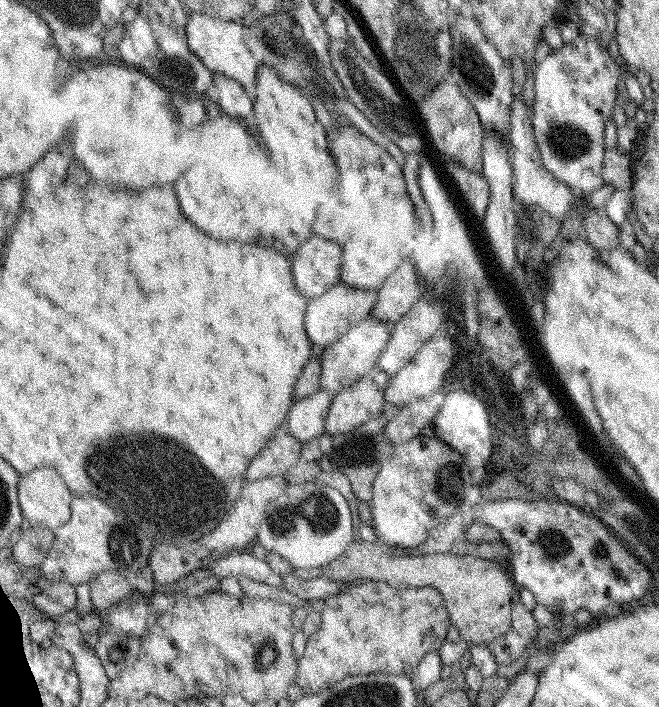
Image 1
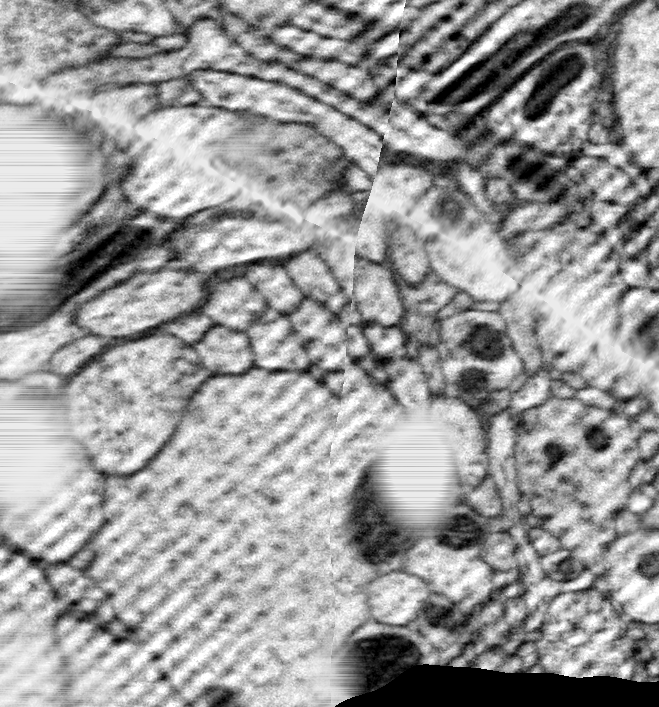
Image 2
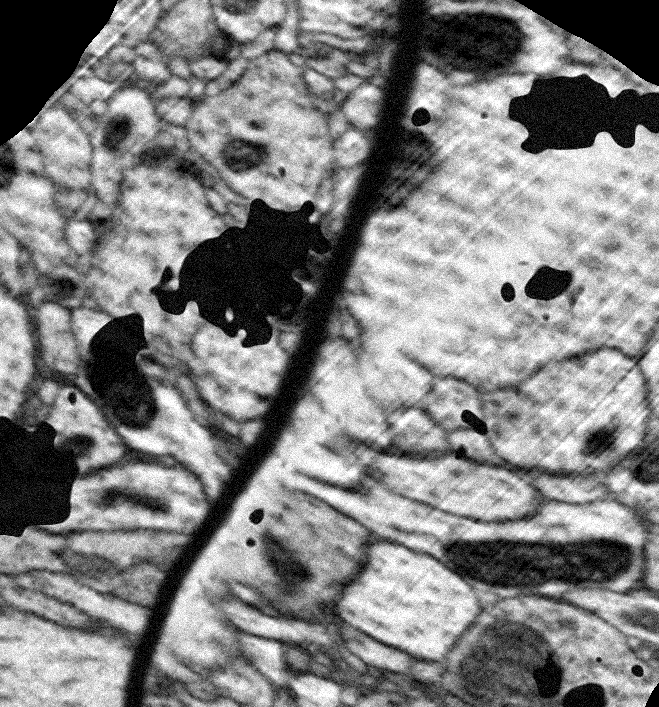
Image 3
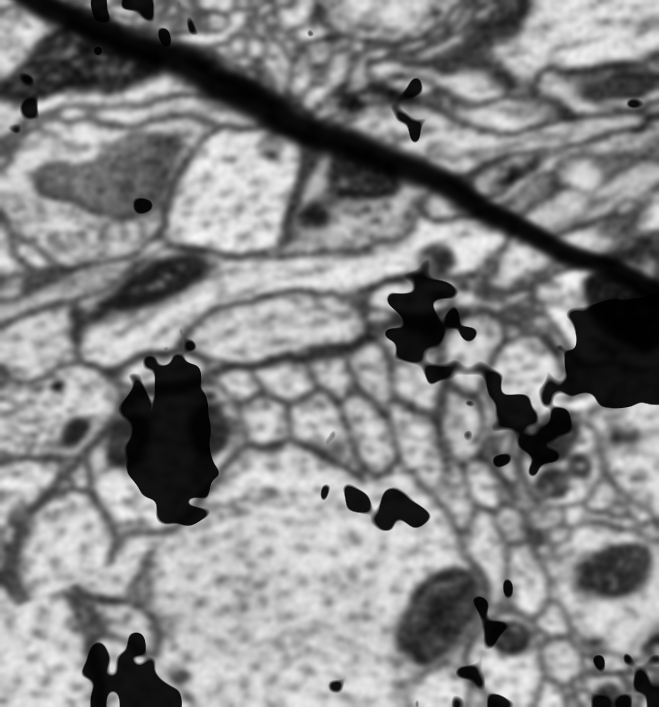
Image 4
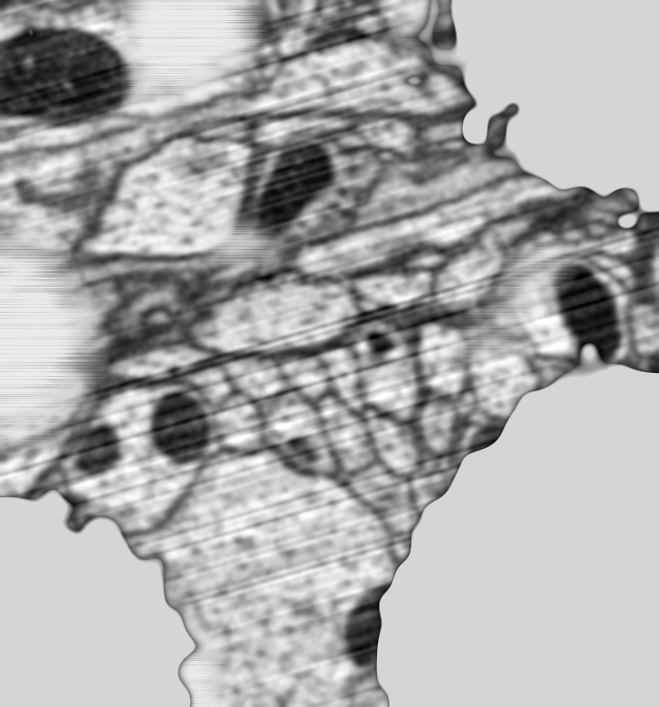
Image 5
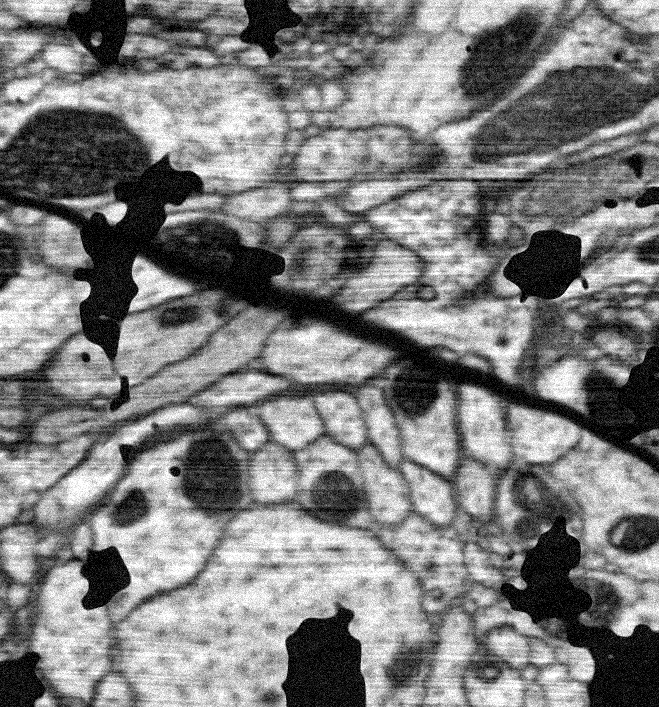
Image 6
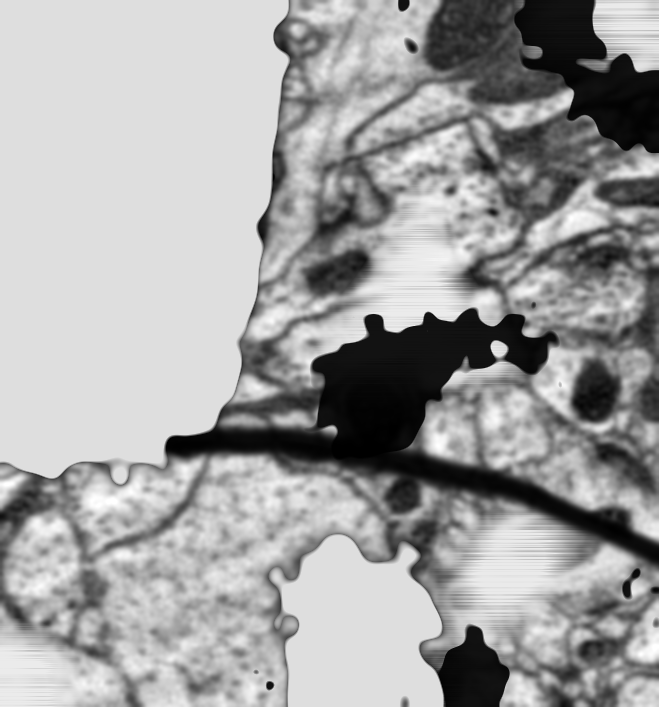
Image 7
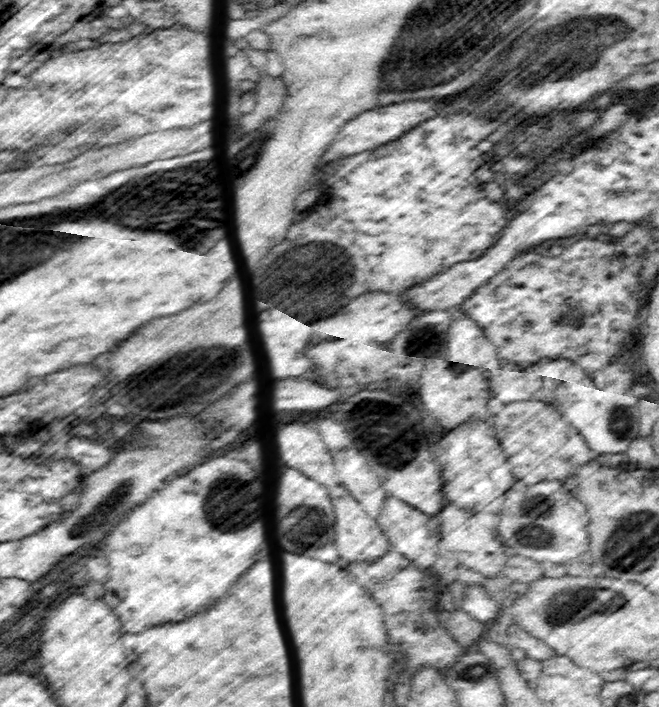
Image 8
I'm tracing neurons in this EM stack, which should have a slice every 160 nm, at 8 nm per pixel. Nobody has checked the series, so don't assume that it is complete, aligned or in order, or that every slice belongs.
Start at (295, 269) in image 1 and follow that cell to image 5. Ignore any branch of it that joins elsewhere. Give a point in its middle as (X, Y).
(239, 423)

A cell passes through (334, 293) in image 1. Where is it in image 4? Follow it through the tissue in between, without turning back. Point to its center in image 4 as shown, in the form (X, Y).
(318, 424)

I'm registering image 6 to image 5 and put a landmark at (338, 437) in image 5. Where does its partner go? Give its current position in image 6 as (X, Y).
(373, 469)

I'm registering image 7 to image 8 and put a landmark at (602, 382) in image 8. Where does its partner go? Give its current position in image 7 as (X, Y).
(617, 380)

